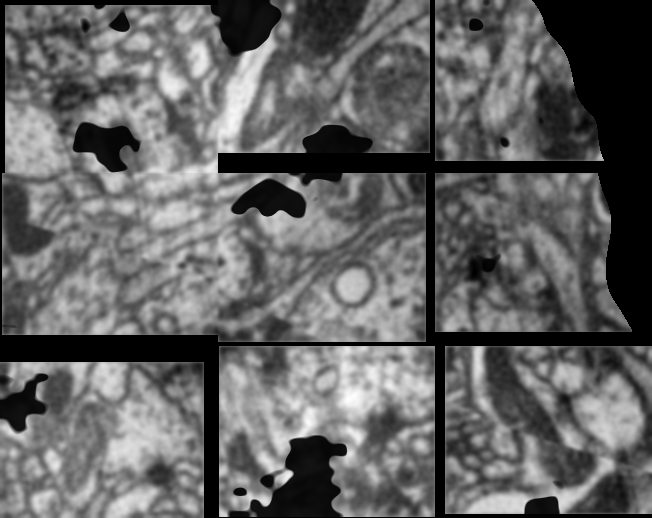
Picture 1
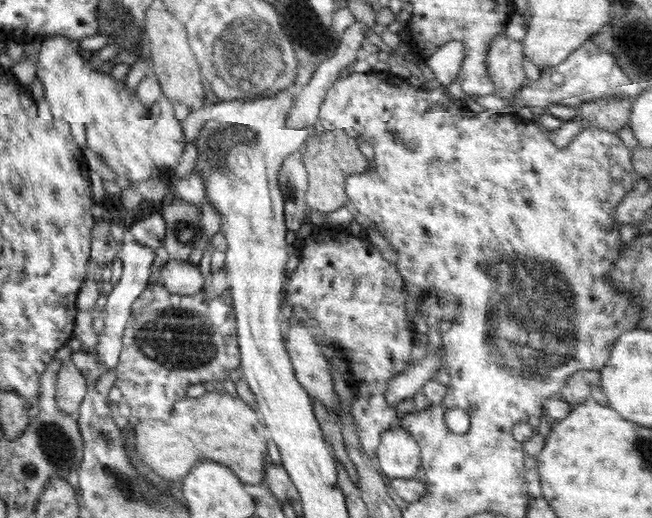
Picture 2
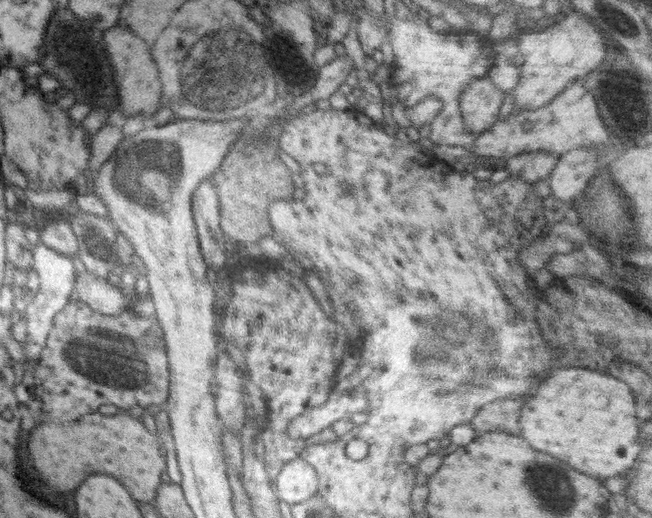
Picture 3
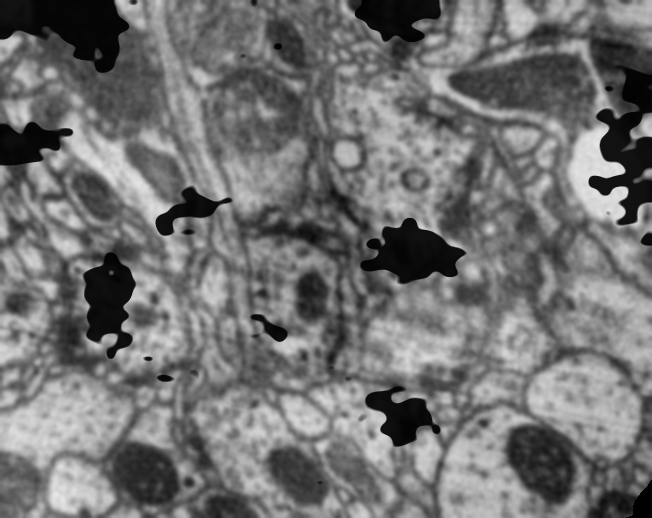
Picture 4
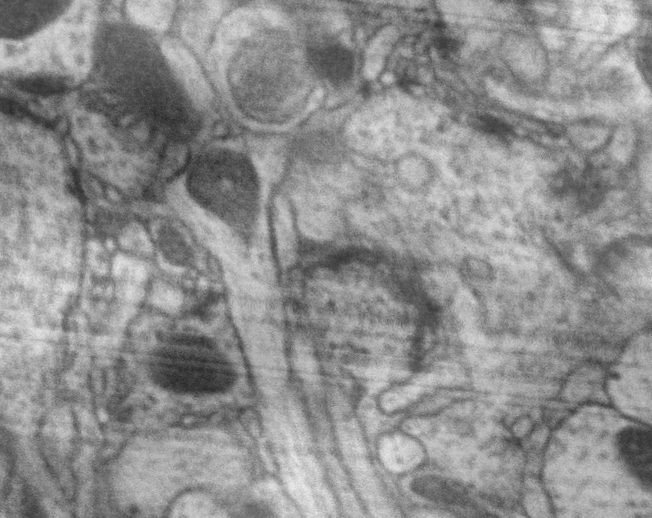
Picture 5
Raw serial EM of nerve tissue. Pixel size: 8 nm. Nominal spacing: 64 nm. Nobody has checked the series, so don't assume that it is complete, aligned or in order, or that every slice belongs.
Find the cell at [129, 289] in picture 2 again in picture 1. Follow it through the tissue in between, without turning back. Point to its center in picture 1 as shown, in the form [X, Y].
[199, 57]

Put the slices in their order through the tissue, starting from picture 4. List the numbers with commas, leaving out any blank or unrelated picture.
4, 1, 5, 3, 2

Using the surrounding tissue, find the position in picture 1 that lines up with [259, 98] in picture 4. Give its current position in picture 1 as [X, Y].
[360, 180]

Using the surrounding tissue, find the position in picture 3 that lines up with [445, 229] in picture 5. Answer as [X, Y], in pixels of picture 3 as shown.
[381, 252]

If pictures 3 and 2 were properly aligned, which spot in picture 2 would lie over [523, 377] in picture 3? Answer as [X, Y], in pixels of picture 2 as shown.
[594, 345]

